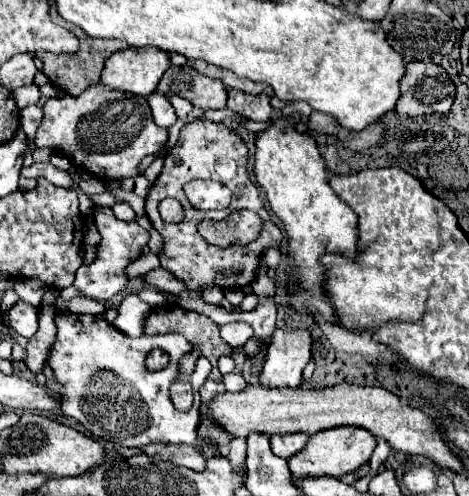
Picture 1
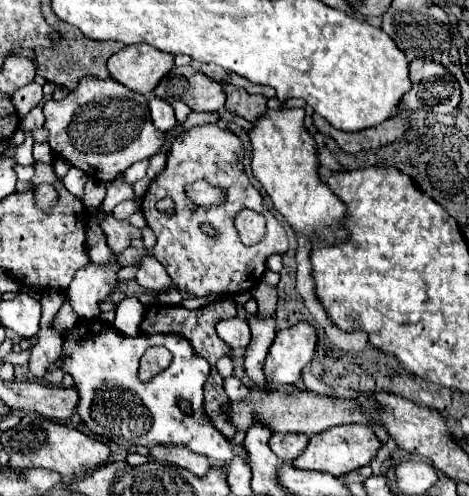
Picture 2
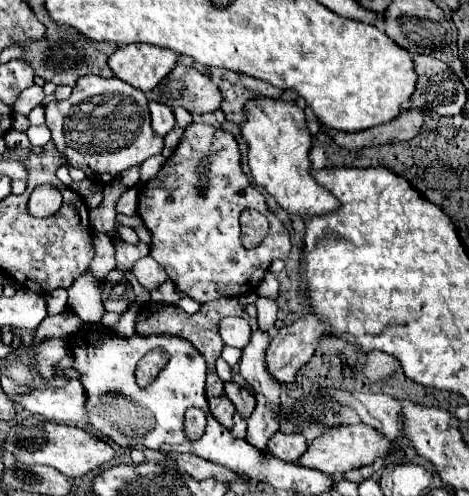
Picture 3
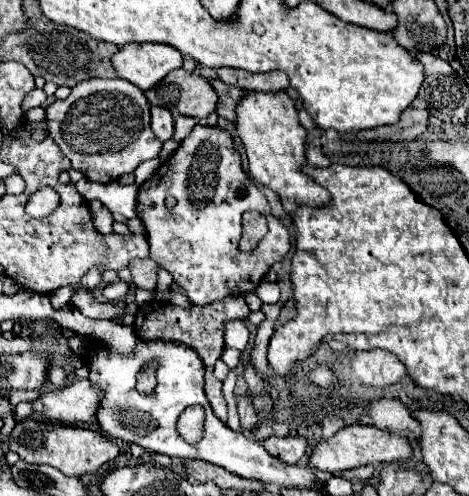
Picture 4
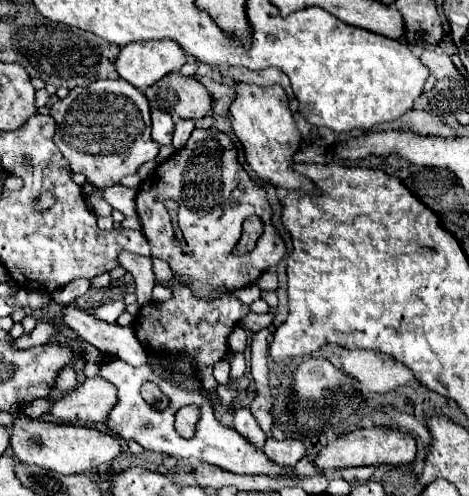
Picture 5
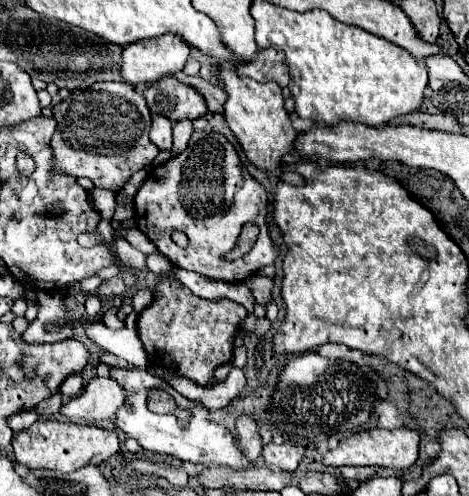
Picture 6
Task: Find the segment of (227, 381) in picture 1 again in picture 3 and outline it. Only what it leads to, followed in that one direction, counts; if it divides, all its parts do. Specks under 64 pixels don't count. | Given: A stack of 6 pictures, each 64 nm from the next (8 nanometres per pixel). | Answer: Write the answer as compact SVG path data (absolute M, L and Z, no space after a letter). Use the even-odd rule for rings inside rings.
M226 382L224 388L226 388L226 396L234 402L236 410L238 410L244 418L248 418L248 414L252 414L254 406L256 406L256 400L254 400L254 396L250 394L250 390L244 388L244 386L238 386L236 382Z

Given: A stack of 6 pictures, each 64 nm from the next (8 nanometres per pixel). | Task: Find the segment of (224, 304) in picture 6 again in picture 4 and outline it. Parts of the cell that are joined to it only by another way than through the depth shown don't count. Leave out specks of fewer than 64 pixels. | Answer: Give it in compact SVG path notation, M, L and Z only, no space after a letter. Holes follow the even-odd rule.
M226 296L224 300L208 306L190 306L190 308L180 308L172 304L160 304L160 302L148 302L142 304L136 320L134 320L134 332L140 340L164 340L164 342L178 342L186 344L188 348L194 348L194 352L202 358L206 366L206 396L212 404L214 414L226 422L226 400L222 396L222 382L216 380L214 372L214 362L222 356L224 352L224 328L226 322L246 318L250 314L248 304L244 302L244 296Z

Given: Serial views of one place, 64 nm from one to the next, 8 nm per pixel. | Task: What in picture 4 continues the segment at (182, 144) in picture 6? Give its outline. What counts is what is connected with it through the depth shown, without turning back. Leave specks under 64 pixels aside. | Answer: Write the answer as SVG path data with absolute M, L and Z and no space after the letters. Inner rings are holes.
M178 116L176 118L176 132L174 132L174 142L176 144L182 144L182 140L192 132L192 128L196 126L196 120L194 118L188 118L188 116Z

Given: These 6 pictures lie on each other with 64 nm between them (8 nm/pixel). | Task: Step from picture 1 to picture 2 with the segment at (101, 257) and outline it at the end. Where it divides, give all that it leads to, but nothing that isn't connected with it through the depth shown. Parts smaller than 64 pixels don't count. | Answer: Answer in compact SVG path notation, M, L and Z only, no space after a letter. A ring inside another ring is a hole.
M107 216L102 221L102 230L114 254L120 254L126 246L130 246L130 236L140 236L138 228L132 228L126 220L117 220L113 216ZM112 260L106 266L96 266L96 264L86 264L80 272L76 272L70 288L66 290L68 302L72 304L74 312L82 320L96 320L100 318L100 308L98 302L108 298L108 294L116 288L116 270L118 262Z

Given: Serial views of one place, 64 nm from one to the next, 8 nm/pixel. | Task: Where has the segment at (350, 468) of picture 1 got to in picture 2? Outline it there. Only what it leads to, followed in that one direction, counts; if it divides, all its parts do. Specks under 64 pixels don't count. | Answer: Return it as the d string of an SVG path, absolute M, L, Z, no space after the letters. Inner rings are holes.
M346 424L346 426L334 426L328 428L316 436L310 438L310 444L306 450L292 462L296 468L302 470L318 470L318 472L328 472L336 478L344 476L346 472L358 470L366 464L372 462L372 458L378 454L382 442L376 438L374 430L368 424Z

